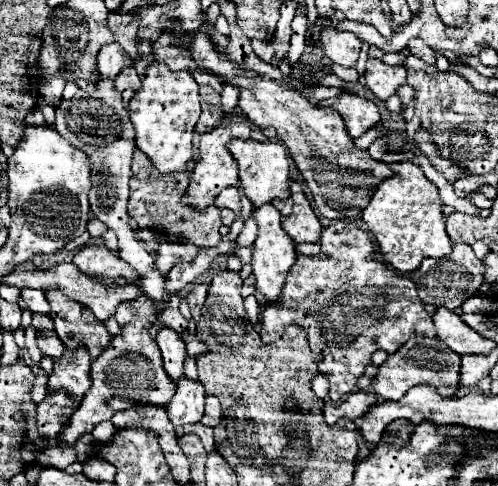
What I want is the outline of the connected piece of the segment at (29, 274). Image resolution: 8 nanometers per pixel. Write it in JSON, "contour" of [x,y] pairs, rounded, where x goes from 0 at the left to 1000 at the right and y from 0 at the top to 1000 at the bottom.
{"contour":[[[124,541],[124,545],[112,545],[104,549],[100,558],[28,558],[24,566],[8,570],[8,582],[12,586],[32,586],[32,591],[64,591],[64,595],[88,595],[88,591],[120,591],[120,599],[129,599],[137,611],[169,623],[177,636],[185,636],[185,644],[193,648],[193,656],[201,656],[205,665],[213,656],[221,656],[229,644],[233,644],[233,632],[249,619],[265,619],[265,615],[277,615],[289,603],[285,586],[273,586],[273,582],[253,582],[253,586],[233,586],[233,582],[221,582],[221,586],[209,586],[201,582],[201,574],[193,570],[177,570],[169,566],[149,541]]]}

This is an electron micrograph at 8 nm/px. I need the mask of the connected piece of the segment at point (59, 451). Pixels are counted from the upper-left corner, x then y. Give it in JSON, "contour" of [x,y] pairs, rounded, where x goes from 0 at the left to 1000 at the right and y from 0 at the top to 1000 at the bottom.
{"contour":[[[98,916],[88,924],[88,932],[72,936],[72,953],[80,953],[84,961],[104,959],[114,965],[129,965],[137,957],[149,953],[157,940],[157,932],[149,924],[137,920],[120,920],[116,916]]]}

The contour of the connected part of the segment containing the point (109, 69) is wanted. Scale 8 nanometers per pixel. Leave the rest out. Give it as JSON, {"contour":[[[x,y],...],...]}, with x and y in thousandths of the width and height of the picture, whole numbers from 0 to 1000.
{"contour":[[[221,88],[221,93],[209,93],[201,101],[201,113],[197,113],[197,150],[201,150],[201,158],[229,163],[241,150],[241,142],[249,142],[257,134],[261,134],[261,121],[237,88]]]}

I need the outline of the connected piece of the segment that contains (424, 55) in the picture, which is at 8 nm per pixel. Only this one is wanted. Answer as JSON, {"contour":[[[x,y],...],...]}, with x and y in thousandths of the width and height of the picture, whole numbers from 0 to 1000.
{"contour":[[[823,80],[823,88],[819,88],[819,105],[823,105],[831,117],[847,121],[855,134],[871,134],[871,130],[876,130],[876,113],[871,113],[871,105],[867,105],[847,80]]]}

